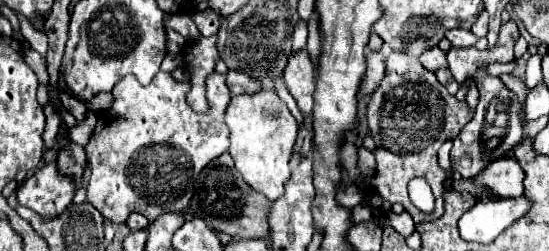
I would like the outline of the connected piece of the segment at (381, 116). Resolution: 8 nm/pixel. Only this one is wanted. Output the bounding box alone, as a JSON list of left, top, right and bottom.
[366,51,472,223]

